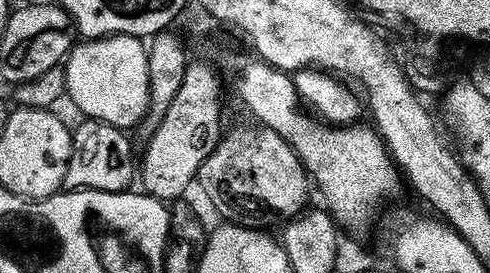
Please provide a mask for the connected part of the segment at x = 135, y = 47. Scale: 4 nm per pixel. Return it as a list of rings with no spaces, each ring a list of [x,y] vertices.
[[[101,36],[97,40],[88,38],[74,43],[73,49],[63,61],[68,99],[82,113],[82,117],[102,120],[122,130],[130,130],[140,120],[146,119],[149,110],[149,53],[146,45],[136,36]]]

